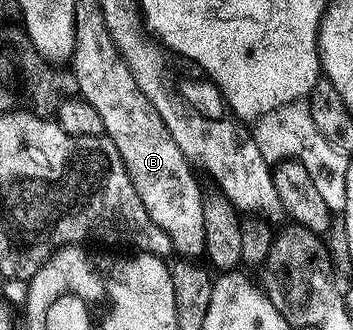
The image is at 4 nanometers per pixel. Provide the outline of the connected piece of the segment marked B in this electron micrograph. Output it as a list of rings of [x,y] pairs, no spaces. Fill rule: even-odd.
[[[95,25],[79,27],[79,43],[77,51],[71,55],[69,69],[75,72],[78,96],[89,102],[101,117],[103,133],[117,147],[129,171],[129,179],[133,187],[137,187],[145,211],[149,211],[149,219],[169,235],[171,248],[176,254],[187,259],[198,258],[206,247],[205,197],[199,190],[196,170],[174,143],[156,108],[137,87],[108,33],[103,33],[103,29]],[[99,43],[107,43],[107,49],[99,49]]]

